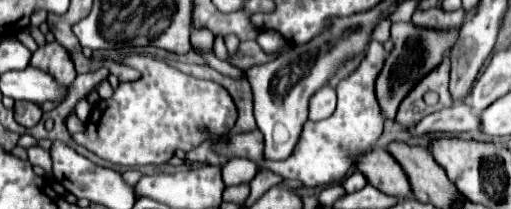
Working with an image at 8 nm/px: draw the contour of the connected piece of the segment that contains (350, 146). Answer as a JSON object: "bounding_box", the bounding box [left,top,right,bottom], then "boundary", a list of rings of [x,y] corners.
{"bounding_box":[266,41,384,187],"boundary":[[[372,41],[368,55],[360,61],[360,65],[338,83],[336,111],[328,119],[316,123],[308,121],[300,135],[300,143],[292,153],[292,159],[286,159],[284,163],[266,163],[268,169],[286,179],[298,179],[306,187],[320,187],[320,185],[330,185],[334,181],[342,181],[352,163],[362,153],[372,149],[382,135],[384,119],[380,115],[380,107],[372,91],[376,71],[380,71],[382,63],[384,63],[384,49],[378,41]]]}

